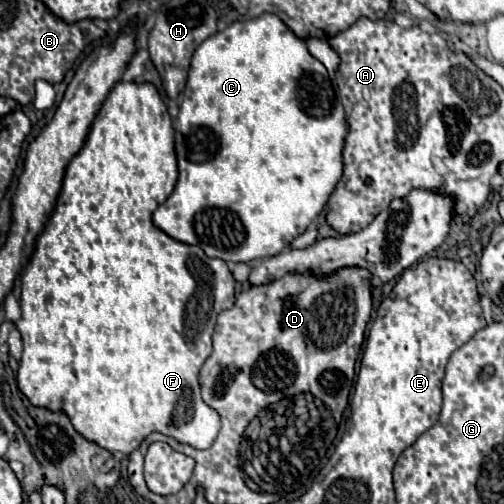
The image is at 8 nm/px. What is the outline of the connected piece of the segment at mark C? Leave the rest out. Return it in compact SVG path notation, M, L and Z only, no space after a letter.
M264 13L256 19L248 21L236 21L228 25L224 31L208 37L194 53L188 83L182 93L182 105L178 116L173 122L175 129L175 151L178 164L178 180L176 189L172 195L154 211L154 225L162 229L172 239L186 243L186 245L198 245L204 249L208 257L218 257L222 261L234 261L234 263L248 263L252 259L260 257L272 257L278 255L286 245L290 245L300 233L308 229L308 225L324 211L324 205L328 203L328 197L332 195L332 189L336 189L336 181L340 181L344 173L342 163L342 149L348 135L348 123L342 101L336 97L332 81L328 77L326 67L314 59L306 43L298 39L274 13Z

